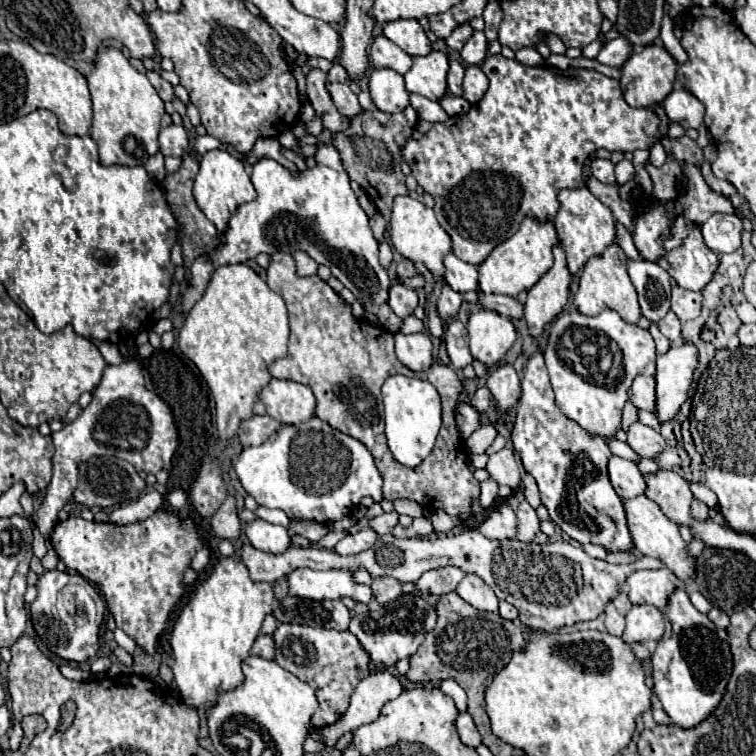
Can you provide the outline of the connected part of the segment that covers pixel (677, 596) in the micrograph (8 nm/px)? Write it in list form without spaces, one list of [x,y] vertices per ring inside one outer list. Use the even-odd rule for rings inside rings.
[[[683,588],[669,594],[665,614],[671,620],[673,634],[669,640],[659,640],[657,650],[651,656],[653,690],[675,726],[693,728],[709,718],[725,694],[729,674],[733,672],[729,636],[691,604]]]

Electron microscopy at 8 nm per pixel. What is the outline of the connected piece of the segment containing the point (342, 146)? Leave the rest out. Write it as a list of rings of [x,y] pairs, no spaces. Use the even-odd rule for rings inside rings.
[[[411,106],[405,112],[397,112],[397,114],[389,114],[381,110],[363,112],[351,122],[347,130],[335,134],[333,140],[333,144],[341,152],[347,174],[365,190],[365,194],[375,204],[375,208],[379,210],[379,214],[385,218],[387,224],[391,218],[393,198],[399,194],[407,194],[405,174],[401,172],[401,148],[407,144],[407,140],[411,140],[415,126],[417,126],[417,112]],[[407,112],[409,112],[409,120],[407,120]]]

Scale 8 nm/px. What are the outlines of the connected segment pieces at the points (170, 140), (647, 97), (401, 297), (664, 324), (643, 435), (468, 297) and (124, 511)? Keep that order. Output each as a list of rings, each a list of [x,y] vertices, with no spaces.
[[[167,126],[159,132],[159,146],[163,156],[183,156],[189,146],[189,138],[183,126]]]
[[[645,46],[643,50],[635,52],[625,64],[623,64],[623,74],[621,74],[621,90],[625,94],[625,100],[633,108],[647,108],[661,104],[665,96],[675,88],[675,72],[677,72],[677,62],[671,58],[671,54],[663,46]]]
[[[401,282],[393,284],[391,290],[389,290],[389,300],[387,304],[391,306],[391,310],[399,316],[399,318],[405,318],[405,316],[411,316],[413,310],[417,308],[417,292]]]
[[[667,312],[667,316],[659,322],[659,330],[661,330],[671,342],[679,342],[679,340],[681,340],[681,320],[679,320],[673,312]]]
[[[635,422],[631,428],[629,428],[629,432],[627,432],[627,444],[641,456],[641,458],[657,458],[665,448],[667,448],[667,444],[665,444],[665,438],[657,432],[657,430],[653,430],[653,428],[649,428],[649,426],[643,426],[641,422]]]
[[[443,284],[443,292],[441,292],[441,296],[439,296],[439,302],[437,302],[439,316],[441,316],[443,320],[457,316],[457,312],[459,312],[459,306],[461,306],[461,302],[463,301],[477,303],[477,293],[468,292],[465,294],[459,294],[459,292],[455,292],[455,290],[453,290],[449,284]]]
[[[149,490],[137,500],[133,500],[131,504],[115,508],[111,512],[111,522],[113,524],[133,524],[133,522],[147,520],[161,508],[161,504],[163,504],[163,494],[157,490]]]

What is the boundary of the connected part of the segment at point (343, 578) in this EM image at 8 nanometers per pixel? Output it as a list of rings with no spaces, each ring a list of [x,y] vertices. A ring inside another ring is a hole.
[[[297,568],[289,574],[287,582],[289,594],[307,600],[337,600],[349,596],[357,602],[367,604],[373,598],[371,588],[355,584],[349,570],[315,572],[311,568]]]

